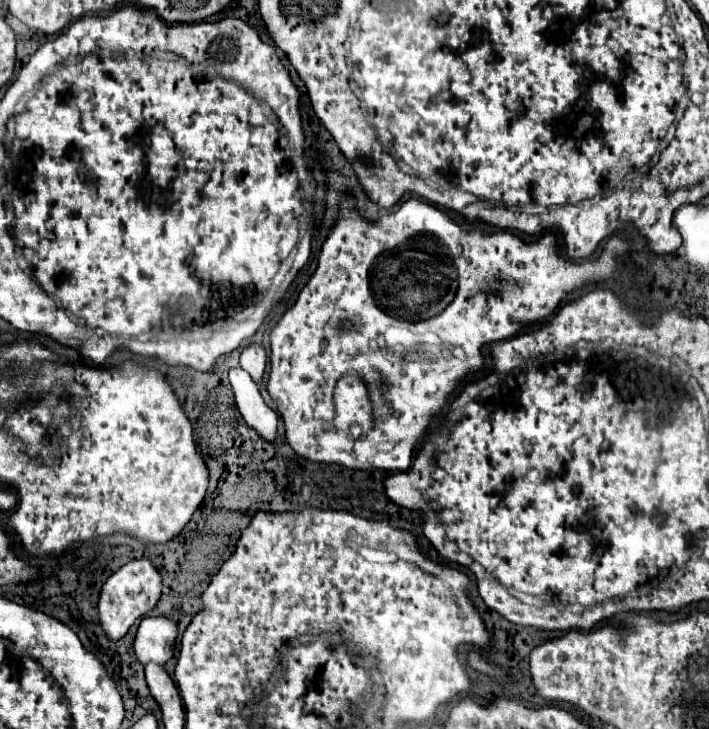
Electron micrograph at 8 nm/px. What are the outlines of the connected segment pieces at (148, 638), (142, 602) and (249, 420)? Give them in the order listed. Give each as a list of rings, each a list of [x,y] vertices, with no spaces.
[[[168,616],[142,618],[134,640],[134,654],[138,662],[166,664],[174,656],[176,636],[178,636],[178,620]]]
[[[148,558],[132,560],[124,564],[102,586],[102,594],[98,602],[102,630],[110,640],[120,640],[122,636],[128,634],[128,630],[134,626],[138,618],[146,616],[158,604],[160,596],[162,596],[162,574]]]
[[[232,368],[230,370],[230,384],[236,394],[236,404],[246,420],[246,424],[266,442],[276,440],[276,430],[278,430],[278,414],[266,406],[256,382],[242,370],[242,368]]]

